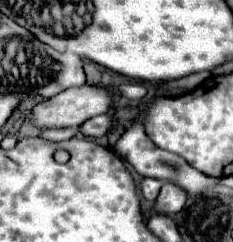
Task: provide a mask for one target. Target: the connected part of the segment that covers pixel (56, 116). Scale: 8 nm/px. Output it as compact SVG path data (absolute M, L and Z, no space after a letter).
M85 84L39 102L31 110L31 124L37 128L77 128L87 118L103 114L109 108L109 90Z

